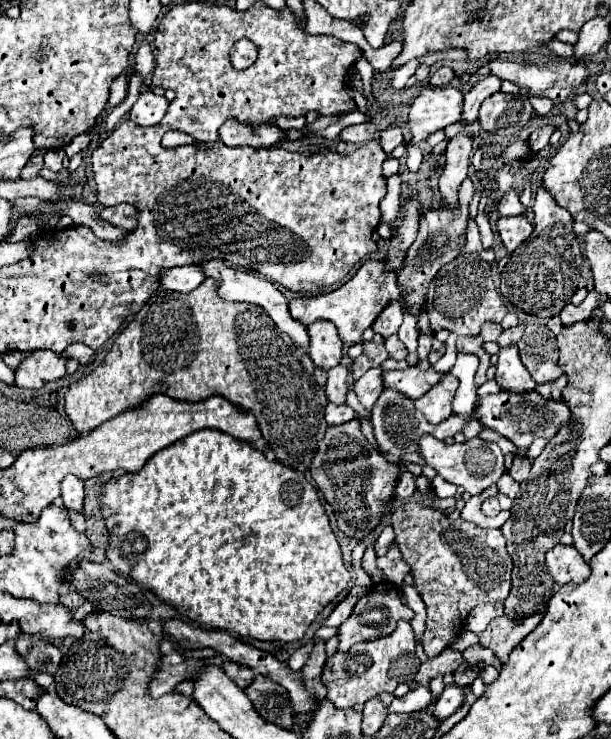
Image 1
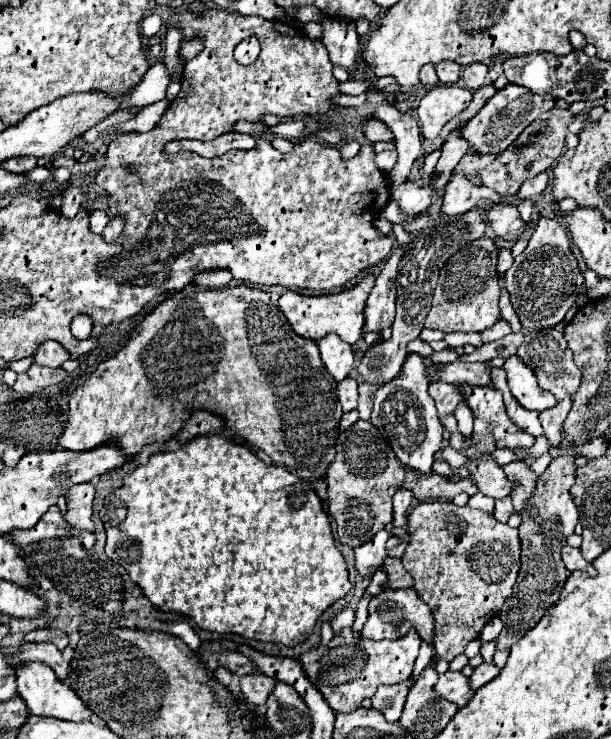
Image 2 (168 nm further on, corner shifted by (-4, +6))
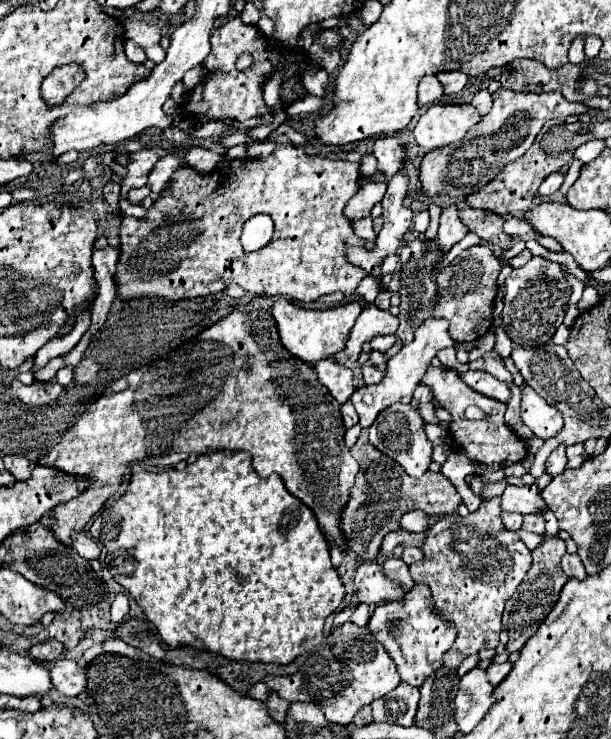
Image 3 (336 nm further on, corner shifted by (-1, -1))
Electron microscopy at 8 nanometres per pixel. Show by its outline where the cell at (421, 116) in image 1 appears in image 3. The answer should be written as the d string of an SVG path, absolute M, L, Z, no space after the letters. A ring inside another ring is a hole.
M433 104L417 122L415 142L425 150L435 150L451 142L463 140L467 130L481 120L473 104Z

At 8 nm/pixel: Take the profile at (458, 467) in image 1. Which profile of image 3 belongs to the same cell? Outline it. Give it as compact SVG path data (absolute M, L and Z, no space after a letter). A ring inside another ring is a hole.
M537 484L531 486L507 486L503 492L503 510L507 512L519 512L519 514L541 514L547 506L547 502L541 498L541 492Z

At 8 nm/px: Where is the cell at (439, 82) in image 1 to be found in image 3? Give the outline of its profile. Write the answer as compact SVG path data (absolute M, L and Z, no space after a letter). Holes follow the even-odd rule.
M439 72L437 78L443 84L445 94L457 94L457 92L461 92L465 88L467 80L469 80L469 76L461 74L461 72Z

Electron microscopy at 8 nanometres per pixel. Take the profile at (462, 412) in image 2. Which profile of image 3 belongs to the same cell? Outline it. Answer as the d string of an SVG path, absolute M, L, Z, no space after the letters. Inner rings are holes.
M453 452L453 454L449 454L441 468L442 474L455 484L455 488L457 488L463 502L465 502L465 506L469 508L469 512L475 512L481 504L481 498L477 498L469 490L469 486L465 481L466 476L473 472L475 466L476 463L471 462L463 452Z

